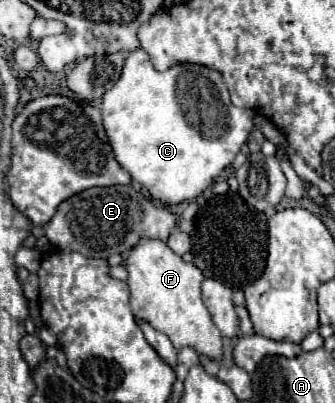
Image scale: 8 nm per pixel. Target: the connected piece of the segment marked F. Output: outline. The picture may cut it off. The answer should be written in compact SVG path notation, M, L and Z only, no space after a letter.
M145 239L135 245L125 263L129 271L127 285L131 289L131 309L135 319L147 321L151 327L165 333L175 349L193 347L199 355L221 361L221 331L213 323L209 309L201 299L203 273L193 263L185 263L159 239Z

